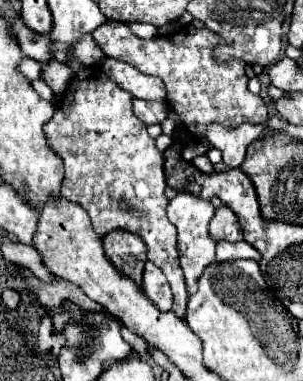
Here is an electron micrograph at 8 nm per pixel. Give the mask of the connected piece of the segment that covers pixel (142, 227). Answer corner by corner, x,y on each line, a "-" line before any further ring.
91,67
83,73
75,75
69,81
69,89
63,95
63,101
55,115
45,123
45,137
49,139
49,147
57,157
63,159
65,165
65,177
61,185
61,197
71,199
73,203
81,205
93,223
93,229
99,237
105,237
109,231
123,229
137,233
145,245
147,245
147,259
155,263
167,277
171,291
173,291
173,313
177,317
185,317
185,303
187,303
187,289
183,271
179,265
179,253
177,253
177,229
167,219
165,207
165,175
163,175
163,163
165,157
155,147
155,139
149,137
147,125
141,123
141,119
135,117
131,109
133,95
119,89
101,69

